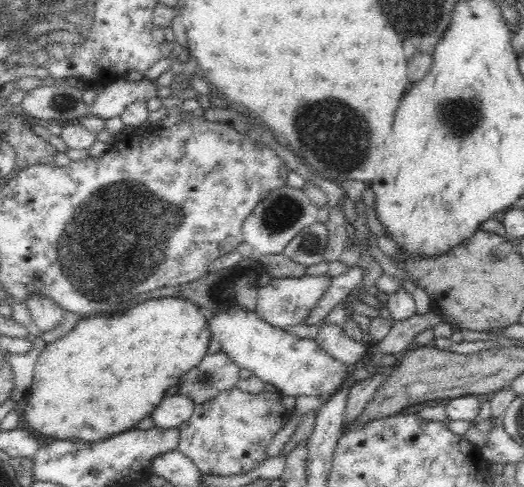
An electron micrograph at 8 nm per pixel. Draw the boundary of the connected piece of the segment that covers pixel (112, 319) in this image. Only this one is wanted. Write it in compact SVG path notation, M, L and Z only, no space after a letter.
M172 296L156 297L156 299L150 297L150 299L144 299L144 301L136 303L136 305L128 305L128 307L124 307L120 311L106 311L83 317L76 321L76 325L66 335L62 335L60 339L46 344L39 355L34 368L32 385L24 399L26 423L40 435L46 435L46 437L53 437L54 439L79 440L82 442L103 441L134 428L138 421L150 416L150 413L156 409L156 405L164 398L166 389L176 385L181 375L184 375L184 373L190 371L192 367L196 367L202 361L208 351L208 345L210 345L211 340L211 331L209 330L207 319L208 317L202 313L202 310L195 303L183 297Z

